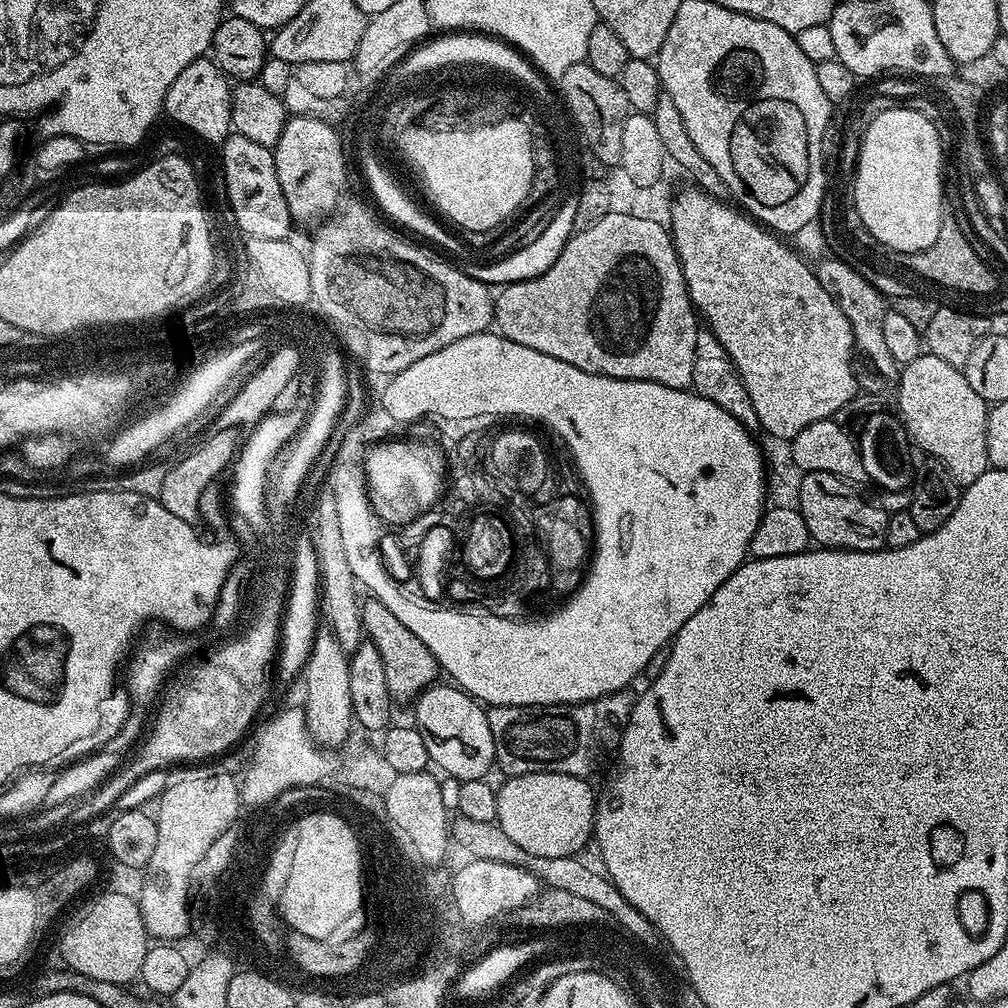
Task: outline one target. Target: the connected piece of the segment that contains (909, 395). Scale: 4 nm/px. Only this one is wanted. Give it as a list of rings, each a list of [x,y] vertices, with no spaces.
[[[921,354],[914,362],[903,365],[898,372],[895,385],[898,416],[908,433],[911,443],[921,453],[941,460],[944,469],[956,479],[956,483],[967,486],[988,471],[990,465],[986,454],[987,400],[983,400],[966,382],[963,371],[942,358]]]

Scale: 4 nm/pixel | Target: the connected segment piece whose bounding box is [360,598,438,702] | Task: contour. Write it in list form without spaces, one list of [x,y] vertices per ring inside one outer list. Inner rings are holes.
[[[365,599],[360,610],[360,618],[367,639],[382,654],[382,666],[386,666],[386,686],[393,701],[415,701],[421,692],[437,683],[438,665],[434,654],[430,654],[430,650],[426,650],[426,645],[414,634],[410,634],[410,630],[406,630],[406,626],[402,626],[402,622],[398,622],[398,618],[394,618],[394,614],[390,614],[390,610],[386,610],[386,606],[382,606],[380,600]]]

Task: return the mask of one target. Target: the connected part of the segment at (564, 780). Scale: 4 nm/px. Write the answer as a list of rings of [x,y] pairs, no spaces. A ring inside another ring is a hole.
[[[531,772],[521,776],[508,776],[505,781],[504,785],[496,788],[498,798],[496,823],[515,845],[530,855],[550,859],[576,856],[583,848],[588,847],[596,830],[597,793],[592,792],[585,777],[557,772]]]

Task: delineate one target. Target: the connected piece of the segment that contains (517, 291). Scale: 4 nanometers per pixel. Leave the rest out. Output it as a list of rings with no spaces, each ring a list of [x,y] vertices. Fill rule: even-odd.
[[[611,210],[600,221],[594,222],[589,229],[575,233],[566,242],[562,254],[558,254],[558,262],[550,266],[542,274],[529,280],[519,280],[513,284],[503,285],[495,293],[492,306],[495,331],[510,338],[510,342],[518,342],[518,346],[530,346],[530,350],[538,350],[538,354],[550,354],[550,358],[559,358],[562,362],[570,362],[570,366],[578,366],[578,370],[586,370],[595,376],[609,376],[619,380],[645,380],[658,382],[671,388],[692,388],[694,378],[694,346],[698,342],[701,329],[698,324],[698,313],[688,296],[688,287],[684,281],[684,271],[676,253],[676,244],[672,240],[671,231],[664,228],[656,220],[648,216],[631,216],[628,212]]]

